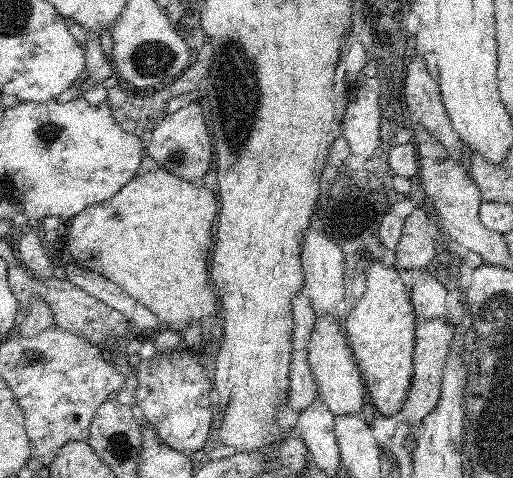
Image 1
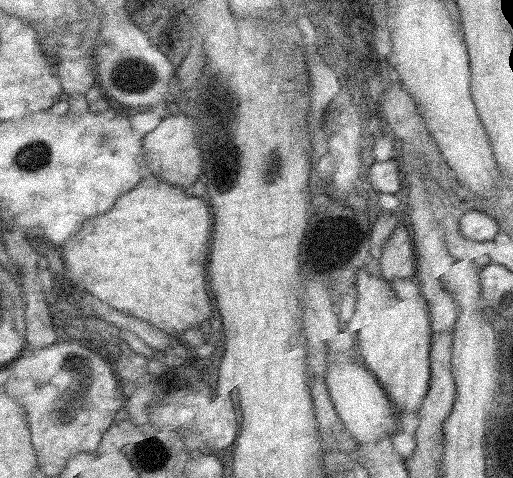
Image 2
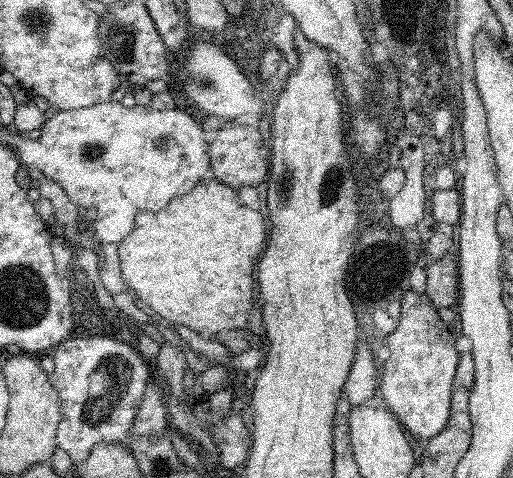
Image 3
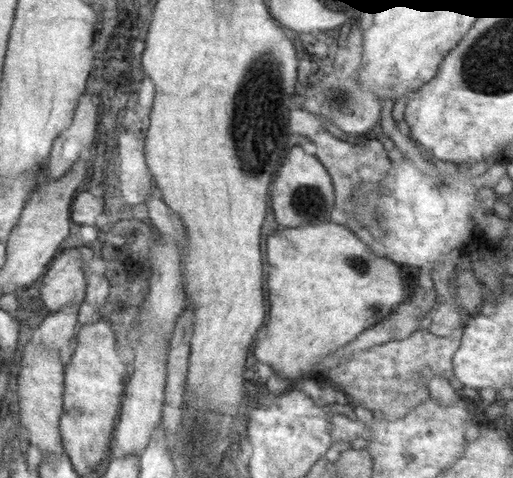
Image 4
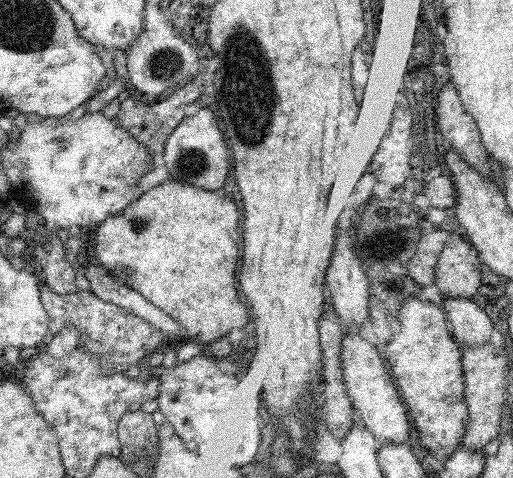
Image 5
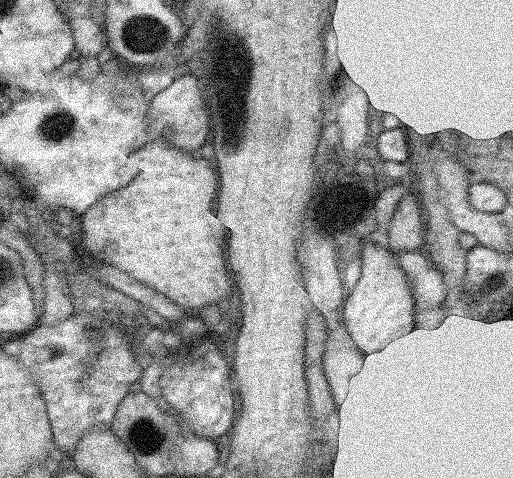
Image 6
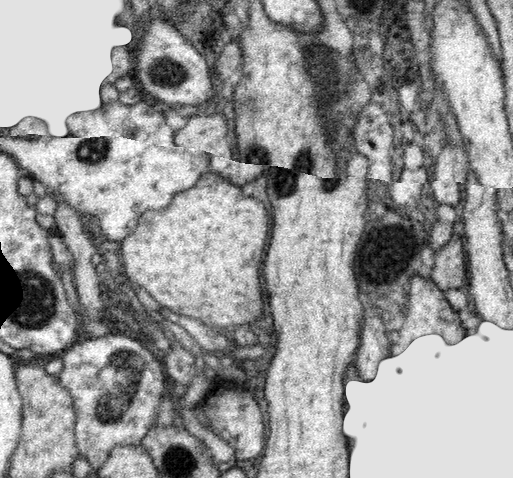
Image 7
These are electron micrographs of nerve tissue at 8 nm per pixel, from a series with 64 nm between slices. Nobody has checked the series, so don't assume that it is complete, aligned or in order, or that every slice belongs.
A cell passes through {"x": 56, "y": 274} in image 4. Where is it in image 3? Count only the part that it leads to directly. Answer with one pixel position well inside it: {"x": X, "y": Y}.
{"x": 443, "y": 276}

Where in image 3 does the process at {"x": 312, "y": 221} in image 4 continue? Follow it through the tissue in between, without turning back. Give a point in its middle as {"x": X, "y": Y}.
{"x": 239, "y": 156}

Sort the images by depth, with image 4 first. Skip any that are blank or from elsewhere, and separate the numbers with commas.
4, 5, 1, 6, 2, 7, 3

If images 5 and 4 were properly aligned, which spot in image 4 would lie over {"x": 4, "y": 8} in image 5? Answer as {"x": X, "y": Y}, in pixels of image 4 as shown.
{"x": 512, "y": 52}

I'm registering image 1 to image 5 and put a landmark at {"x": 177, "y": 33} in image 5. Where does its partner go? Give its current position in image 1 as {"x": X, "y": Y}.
{"x": 165, "y": 26}

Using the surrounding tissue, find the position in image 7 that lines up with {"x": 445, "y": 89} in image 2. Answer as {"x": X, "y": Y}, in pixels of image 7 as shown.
{"x": 477, "y": 101}

